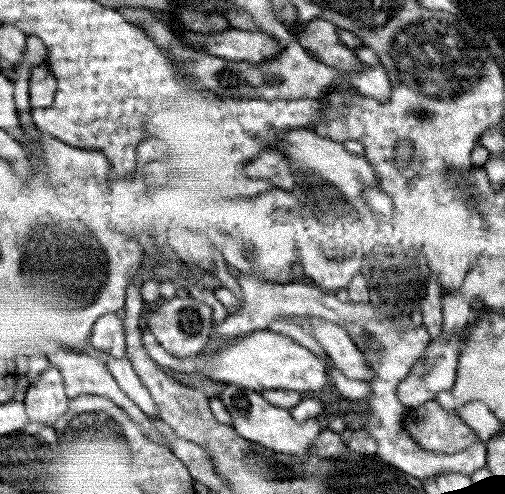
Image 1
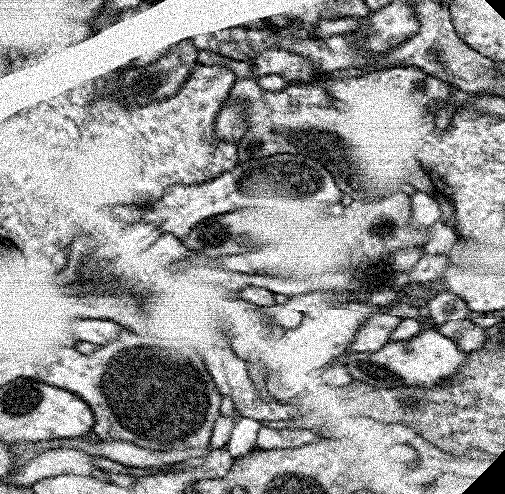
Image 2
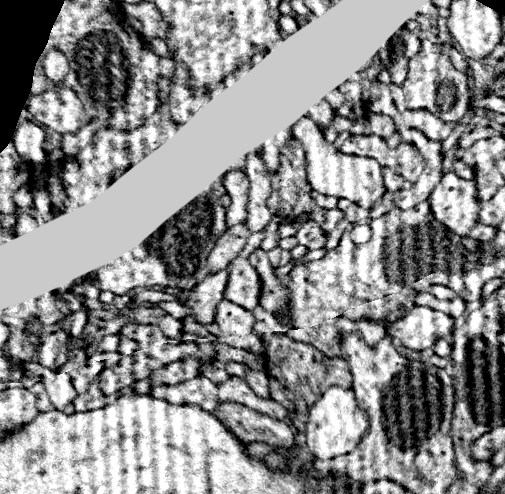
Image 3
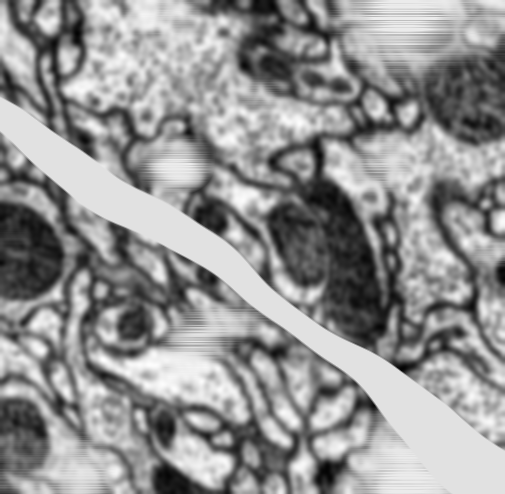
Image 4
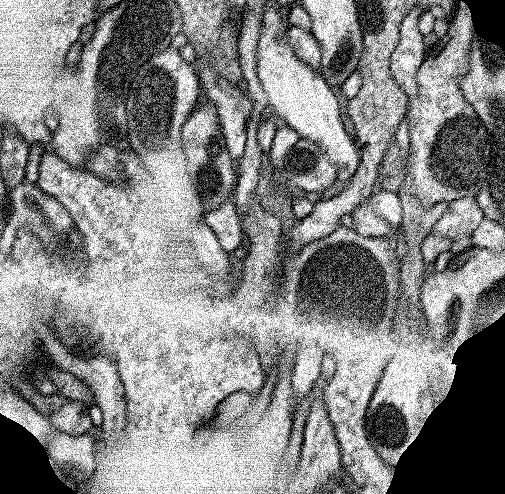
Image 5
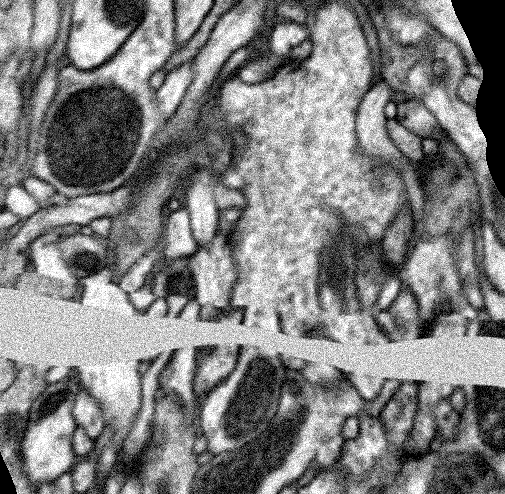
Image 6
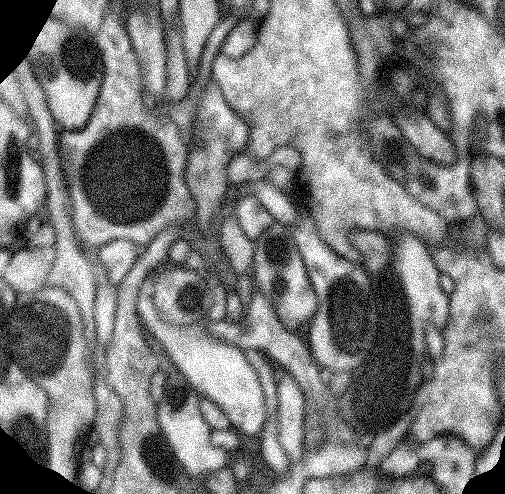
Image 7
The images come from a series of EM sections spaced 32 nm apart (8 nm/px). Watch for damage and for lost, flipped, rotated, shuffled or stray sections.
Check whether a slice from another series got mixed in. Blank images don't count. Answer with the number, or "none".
3

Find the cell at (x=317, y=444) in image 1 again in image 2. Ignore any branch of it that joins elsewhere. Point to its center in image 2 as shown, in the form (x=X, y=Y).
(x=472, y=335)

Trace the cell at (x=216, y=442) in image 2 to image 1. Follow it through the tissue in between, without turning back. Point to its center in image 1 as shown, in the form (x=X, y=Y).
(x=109, y=335)

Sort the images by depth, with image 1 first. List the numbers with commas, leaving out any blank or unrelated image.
1, 7, 4, 5, 6, 2

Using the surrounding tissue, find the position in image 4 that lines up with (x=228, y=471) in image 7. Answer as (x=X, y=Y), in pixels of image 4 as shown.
(x=240, y=468)

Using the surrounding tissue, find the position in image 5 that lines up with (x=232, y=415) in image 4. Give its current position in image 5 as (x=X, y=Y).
(x=278, y=29)

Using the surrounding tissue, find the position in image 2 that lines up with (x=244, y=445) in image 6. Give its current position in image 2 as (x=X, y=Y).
(x=324, y=169)

